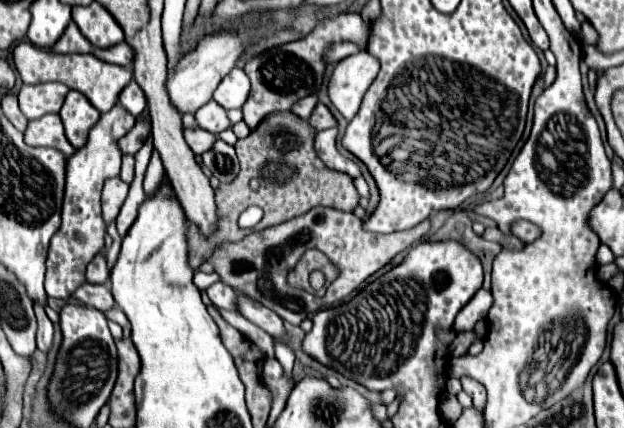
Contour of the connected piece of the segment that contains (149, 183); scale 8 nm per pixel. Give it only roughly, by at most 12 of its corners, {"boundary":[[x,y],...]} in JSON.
{"boundary":[[152,152],[144,194],[154,196],[164,176],[162,160],[158,152]]}

